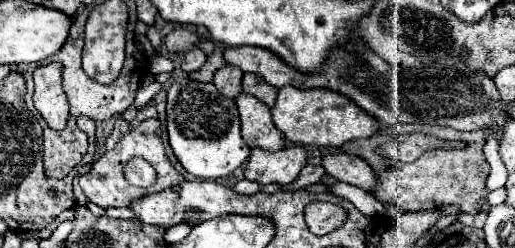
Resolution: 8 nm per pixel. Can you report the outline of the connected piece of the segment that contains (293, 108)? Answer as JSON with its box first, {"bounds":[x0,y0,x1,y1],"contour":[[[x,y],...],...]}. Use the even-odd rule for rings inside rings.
{"bounds":[272,86,380,146],"contour":[[[284,86],[278,90],[276,104],[272,106],[272,122],[276,128],[290,140],[292,144],[302,146],[342,146],[354,138],[368,138],[380,130],[380,124],[370,114],[364,114],[350,98],[326,90],[326,88],[310,88],[298,90],[292,86]]]}

